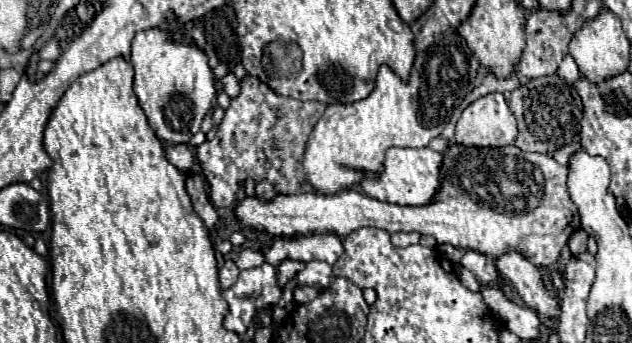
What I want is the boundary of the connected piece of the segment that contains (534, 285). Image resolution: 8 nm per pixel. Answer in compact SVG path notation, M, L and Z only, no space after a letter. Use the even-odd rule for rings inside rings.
M505 252L495 260L495 264L497 270L513 282L519 296L529 308L547 318L559 316L559 302L555 294L547 294L547 286L543 286L543 276L539 268L533 266L523 254Z

